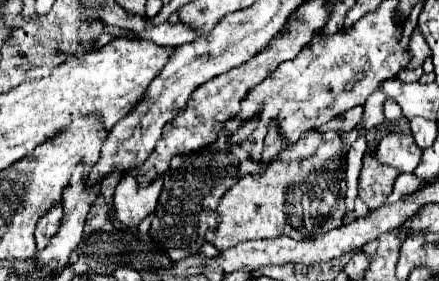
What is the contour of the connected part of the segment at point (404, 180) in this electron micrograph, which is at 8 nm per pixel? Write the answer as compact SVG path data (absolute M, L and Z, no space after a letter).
M399 174L391 194L387 196L385 204L393 204L399 200L399 194L407 194L407 190L419 190L419 182L415 182L415 174Z

